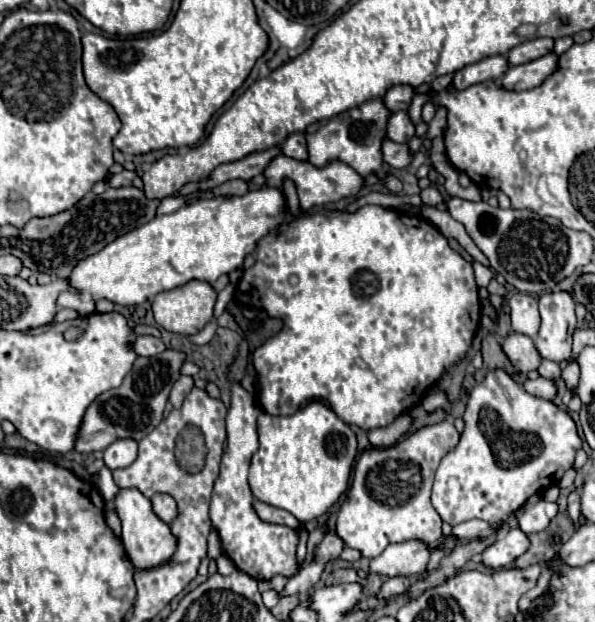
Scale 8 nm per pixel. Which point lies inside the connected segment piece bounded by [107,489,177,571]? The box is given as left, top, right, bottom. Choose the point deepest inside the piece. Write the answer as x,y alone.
148,541

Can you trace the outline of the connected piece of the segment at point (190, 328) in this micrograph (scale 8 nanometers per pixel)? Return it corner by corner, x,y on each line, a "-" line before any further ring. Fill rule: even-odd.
189,281
153,299
155,321
173,333
195,335
213,319
217,293
205,281

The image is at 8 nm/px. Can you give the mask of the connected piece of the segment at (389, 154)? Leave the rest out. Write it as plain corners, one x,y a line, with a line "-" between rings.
387,139
383,143
383,161
389,163
391,167
401,169
401,167
407,167
413,161
413,155
411,155
407,145
401,145
401,143

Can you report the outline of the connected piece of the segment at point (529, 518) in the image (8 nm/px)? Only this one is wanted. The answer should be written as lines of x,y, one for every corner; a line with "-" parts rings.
541,499
537,505
533,505
531,509
527,509
521,517
519,517
519,527
521,531
529,533
537,533
547,529
547,525
551,523
551,519
557,515
557,503
549,503
545,499

